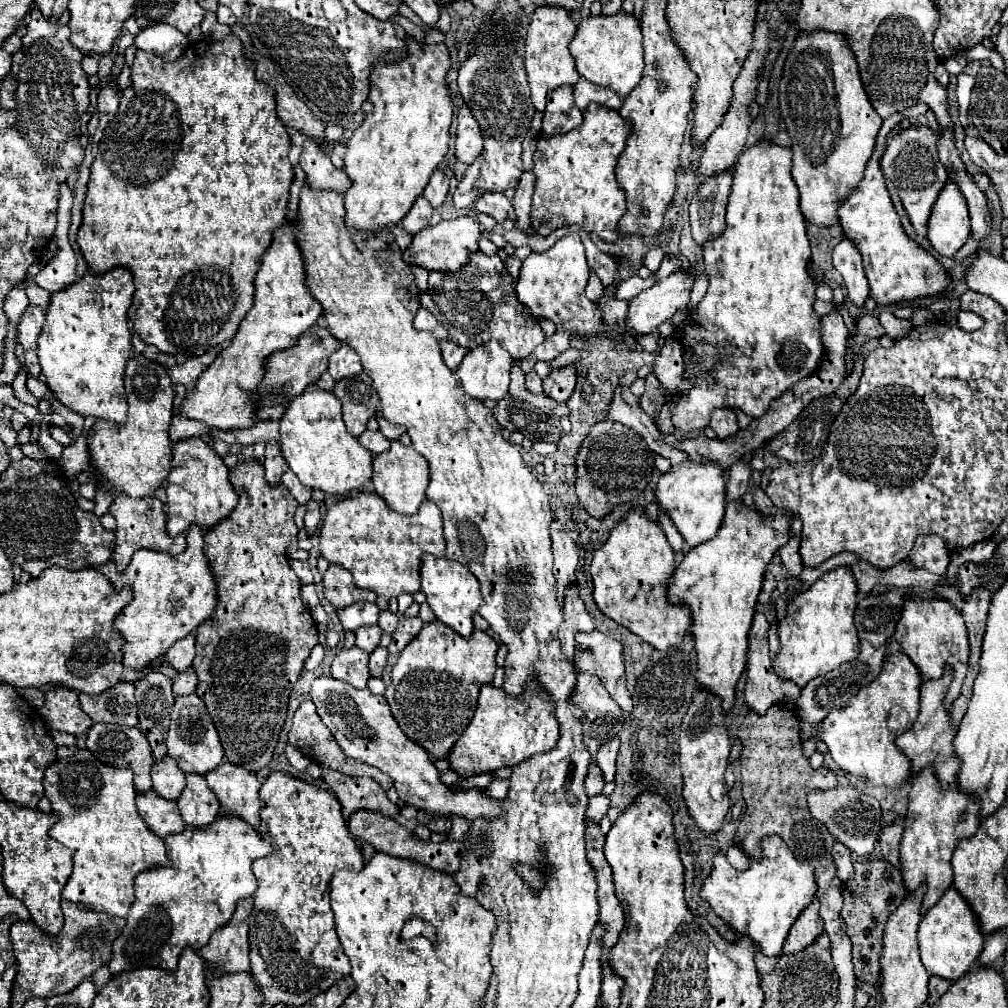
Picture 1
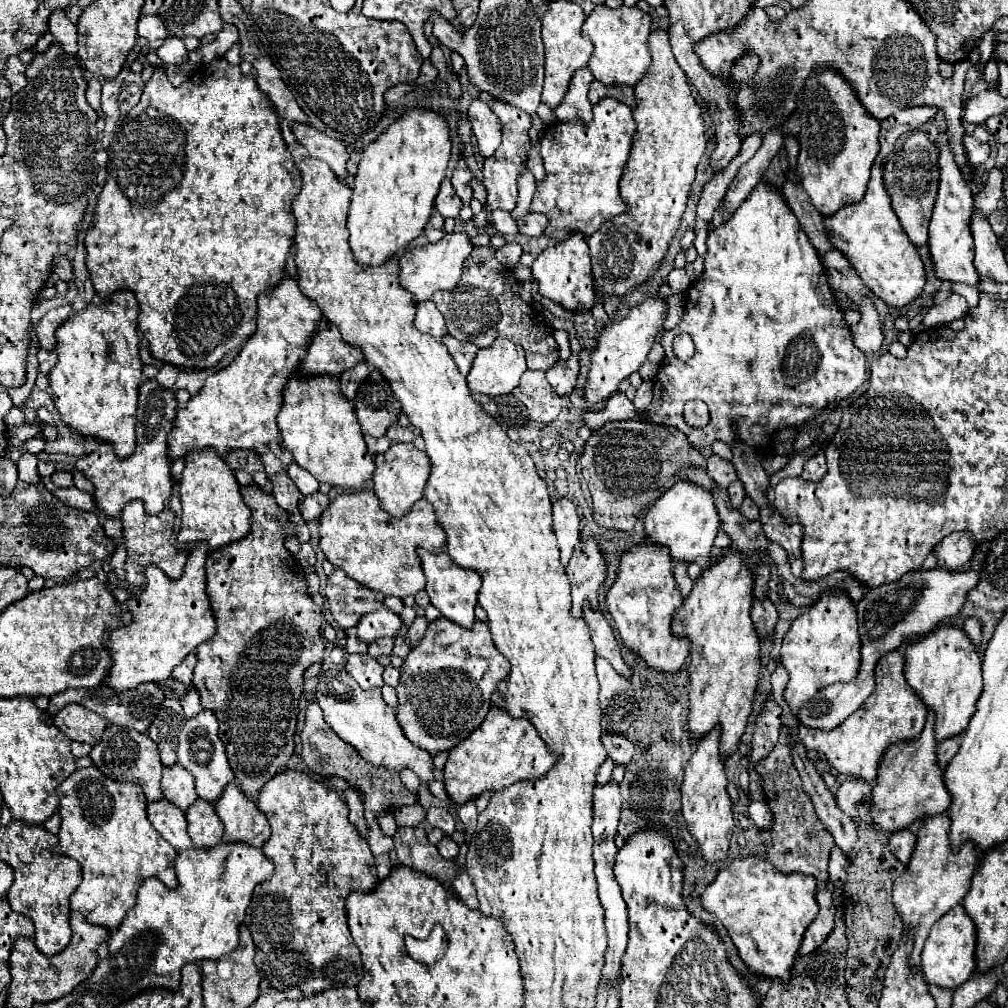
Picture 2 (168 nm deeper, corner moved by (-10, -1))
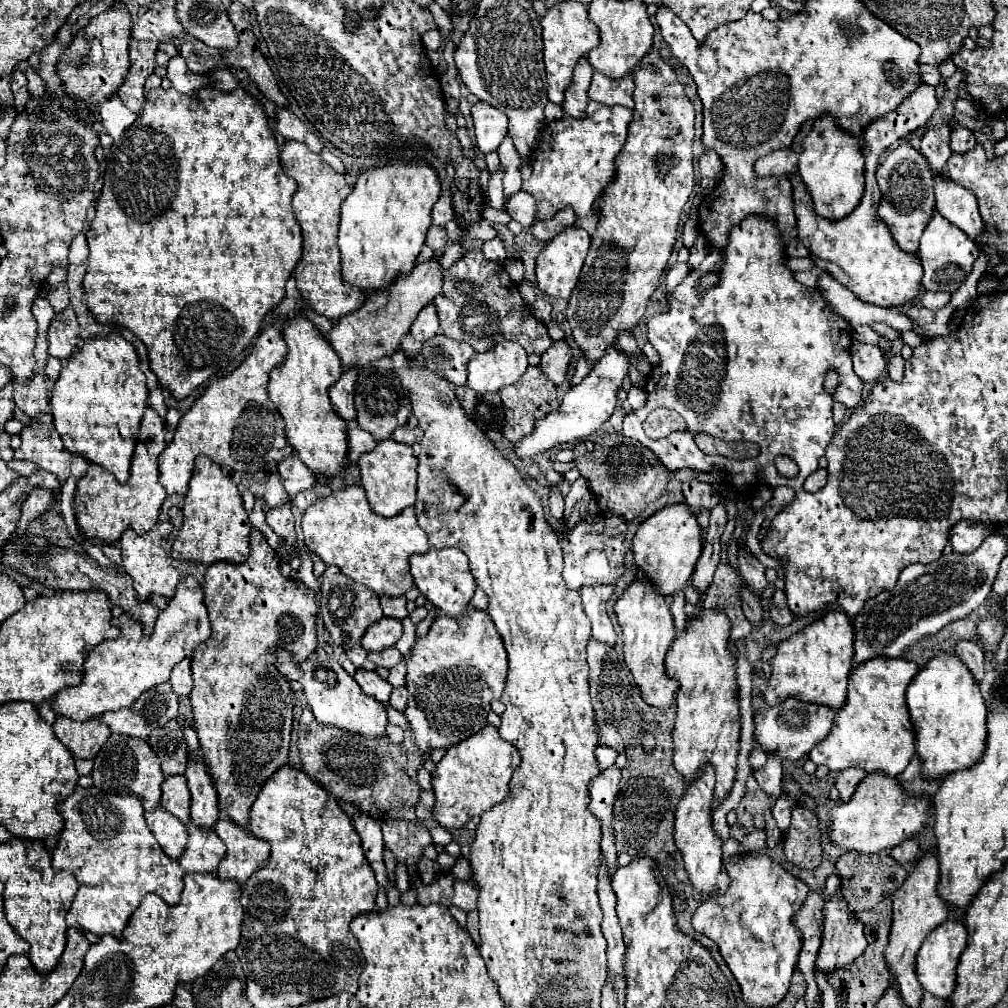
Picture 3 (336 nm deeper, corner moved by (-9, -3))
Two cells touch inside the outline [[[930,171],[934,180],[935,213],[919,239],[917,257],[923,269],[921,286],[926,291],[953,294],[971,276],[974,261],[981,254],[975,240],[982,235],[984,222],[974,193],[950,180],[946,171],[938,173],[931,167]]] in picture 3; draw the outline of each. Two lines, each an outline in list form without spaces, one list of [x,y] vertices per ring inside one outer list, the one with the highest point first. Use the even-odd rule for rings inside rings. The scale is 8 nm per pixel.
[[[931,169],[934,180],[935,212],[962,230],[971,240],[982,235],[984,222],[978,212],[974,193],[949,179],[947,172],[938,173]]]
[[[935,212],[919,239],[917,257],[923,269],[921,286],[926,291],[955,293],[965,279],[971,276],[974,261],[980,254],[980,246],[975,240],[971,240],[956,225],[952,225],[950,221],[943,219],[940,213]]]

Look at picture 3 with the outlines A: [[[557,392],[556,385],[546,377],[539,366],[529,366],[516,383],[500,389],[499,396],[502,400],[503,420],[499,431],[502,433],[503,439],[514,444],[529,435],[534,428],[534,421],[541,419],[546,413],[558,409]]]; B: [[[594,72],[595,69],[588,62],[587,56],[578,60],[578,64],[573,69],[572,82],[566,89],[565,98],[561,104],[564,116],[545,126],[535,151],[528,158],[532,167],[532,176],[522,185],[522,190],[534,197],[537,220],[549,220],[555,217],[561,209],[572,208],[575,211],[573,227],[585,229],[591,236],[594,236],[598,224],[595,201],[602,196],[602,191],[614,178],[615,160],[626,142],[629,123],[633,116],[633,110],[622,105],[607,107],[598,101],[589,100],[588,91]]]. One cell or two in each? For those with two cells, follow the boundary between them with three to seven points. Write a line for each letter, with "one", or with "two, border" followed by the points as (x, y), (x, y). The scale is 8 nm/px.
A: one
B: two, border (589, 100), (585, 109), (585, 115), (581, 118), (564, 114)

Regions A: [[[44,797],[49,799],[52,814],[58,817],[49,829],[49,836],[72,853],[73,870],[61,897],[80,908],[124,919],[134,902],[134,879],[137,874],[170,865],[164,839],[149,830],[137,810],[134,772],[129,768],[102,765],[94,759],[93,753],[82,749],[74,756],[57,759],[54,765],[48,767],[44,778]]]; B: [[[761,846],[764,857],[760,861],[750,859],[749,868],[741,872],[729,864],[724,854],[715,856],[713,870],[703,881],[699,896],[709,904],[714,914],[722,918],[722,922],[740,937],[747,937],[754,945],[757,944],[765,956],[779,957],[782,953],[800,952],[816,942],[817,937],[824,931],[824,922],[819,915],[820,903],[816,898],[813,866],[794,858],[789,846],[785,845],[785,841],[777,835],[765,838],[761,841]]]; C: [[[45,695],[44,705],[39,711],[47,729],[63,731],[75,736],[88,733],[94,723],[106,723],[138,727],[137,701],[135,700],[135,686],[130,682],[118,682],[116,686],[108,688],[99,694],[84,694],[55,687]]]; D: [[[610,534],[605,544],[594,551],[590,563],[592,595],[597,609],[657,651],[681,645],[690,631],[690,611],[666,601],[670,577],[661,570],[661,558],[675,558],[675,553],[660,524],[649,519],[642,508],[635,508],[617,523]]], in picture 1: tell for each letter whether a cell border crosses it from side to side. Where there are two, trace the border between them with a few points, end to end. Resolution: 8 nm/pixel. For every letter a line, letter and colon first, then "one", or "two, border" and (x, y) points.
A: one
B: two, border (815, 896), (788, 929), (788, 934), (784, 939), (781, 949), (782, 952)
C: two, border (78, 693), (77, 698), (80, 708), (94, 722)
D: one

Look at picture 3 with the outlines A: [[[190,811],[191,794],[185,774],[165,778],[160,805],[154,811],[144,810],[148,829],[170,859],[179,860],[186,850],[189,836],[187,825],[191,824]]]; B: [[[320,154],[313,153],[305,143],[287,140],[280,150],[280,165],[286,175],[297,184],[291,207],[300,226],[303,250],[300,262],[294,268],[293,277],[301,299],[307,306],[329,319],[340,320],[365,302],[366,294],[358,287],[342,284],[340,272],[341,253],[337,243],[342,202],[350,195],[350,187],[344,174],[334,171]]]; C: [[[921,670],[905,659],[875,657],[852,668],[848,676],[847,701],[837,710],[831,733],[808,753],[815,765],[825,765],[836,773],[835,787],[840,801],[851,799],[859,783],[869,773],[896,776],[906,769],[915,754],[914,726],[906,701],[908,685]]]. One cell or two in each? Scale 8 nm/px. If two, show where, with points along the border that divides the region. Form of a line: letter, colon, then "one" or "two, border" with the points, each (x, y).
A: two, border (159, 805), (176, 816), (186, 826)
B: one
C: two, border (836, 773), (850, 766), (858, 766), (866, 774)

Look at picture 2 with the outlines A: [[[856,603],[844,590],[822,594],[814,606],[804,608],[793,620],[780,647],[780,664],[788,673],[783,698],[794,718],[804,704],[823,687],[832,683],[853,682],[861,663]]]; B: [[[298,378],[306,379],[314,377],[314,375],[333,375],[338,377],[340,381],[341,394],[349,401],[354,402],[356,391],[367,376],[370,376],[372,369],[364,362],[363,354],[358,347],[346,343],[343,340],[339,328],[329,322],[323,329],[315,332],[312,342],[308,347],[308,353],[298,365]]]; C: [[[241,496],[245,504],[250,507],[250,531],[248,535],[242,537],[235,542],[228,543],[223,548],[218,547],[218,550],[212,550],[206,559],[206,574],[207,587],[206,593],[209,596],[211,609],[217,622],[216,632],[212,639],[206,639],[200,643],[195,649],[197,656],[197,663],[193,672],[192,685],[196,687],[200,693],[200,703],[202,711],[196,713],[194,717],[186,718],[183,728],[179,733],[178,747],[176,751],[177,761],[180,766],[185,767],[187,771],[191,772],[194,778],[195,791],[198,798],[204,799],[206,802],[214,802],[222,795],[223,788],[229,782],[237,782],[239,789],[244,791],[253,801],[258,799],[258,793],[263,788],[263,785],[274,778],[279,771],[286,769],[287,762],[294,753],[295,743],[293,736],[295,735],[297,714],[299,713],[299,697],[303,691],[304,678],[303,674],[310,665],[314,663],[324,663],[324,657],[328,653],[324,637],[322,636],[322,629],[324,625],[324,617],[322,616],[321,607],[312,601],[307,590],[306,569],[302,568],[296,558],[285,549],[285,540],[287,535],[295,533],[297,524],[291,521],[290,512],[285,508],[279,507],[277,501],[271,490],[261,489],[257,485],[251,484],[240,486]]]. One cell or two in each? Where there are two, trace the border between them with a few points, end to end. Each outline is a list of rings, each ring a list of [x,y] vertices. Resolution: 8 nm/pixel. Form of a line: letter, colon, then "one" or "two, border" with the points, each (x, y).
A: one
B: two, border (363, 361), (361, 360), (351, 368), (343, 370), (337, 376)
C: two, border (202, 708), (209, 709), (216, 719), (218, 737), (225, 749), (227, 762), (235, 780)

